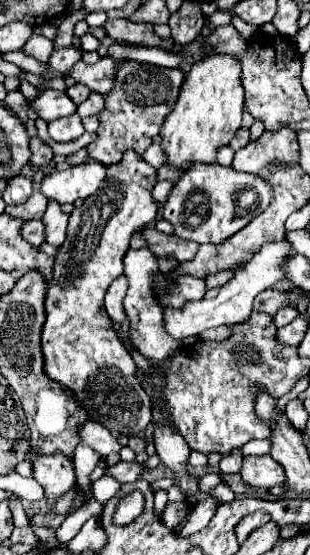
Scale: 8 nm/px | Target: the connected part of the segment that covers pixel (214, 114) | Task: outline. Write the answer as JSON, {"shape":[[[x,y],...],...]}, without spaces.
{"shape":[[[211,54],[187,72],[177,104],[161,128],[161,146],[173,166],[189,168],[193,162],[215,162],[219,146],[229,144],[241,128],[245,92],[241,88],[241,64],[229,54]]]}

